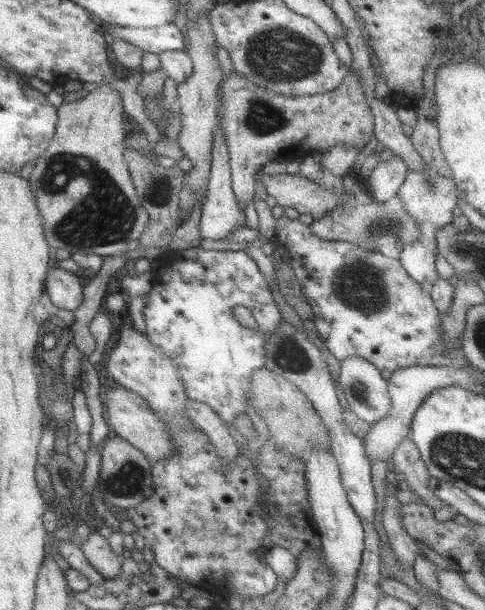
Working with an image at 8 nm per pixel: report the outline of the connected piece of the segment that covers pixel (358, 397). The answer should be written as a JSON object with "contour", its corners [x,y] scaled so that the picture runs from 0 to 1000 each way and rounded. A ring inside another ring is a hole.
{"contour":[[[736,584],[711,589],[701,595],[697,630],[738,687],[765,697],[798,684],[806,672],[798,623],[765,595]]]}

